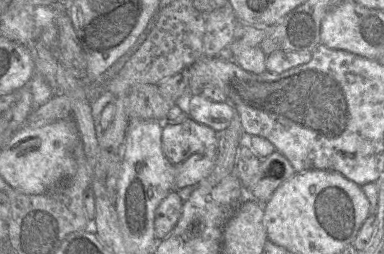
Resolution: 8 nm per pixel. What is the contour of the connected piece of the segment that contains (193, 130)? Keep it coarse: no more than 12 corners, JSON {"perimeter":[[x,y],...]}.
{"perimeter":[[188,117],[162,126],[164,156],[173,165],[216,146],[218,133]]}

